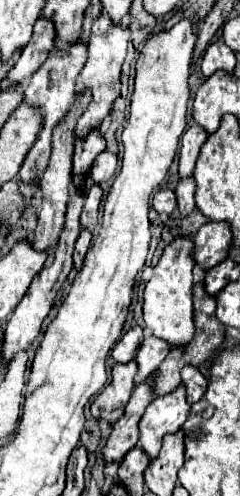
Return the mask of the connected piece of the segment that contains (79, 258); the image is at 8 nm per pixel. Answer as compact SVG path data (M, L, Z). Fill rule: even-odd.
M83 229L81 235L79 235L79 239L77 239L75 255L73 255L73 259L75 259L75 269L77 269L77 271L79 271L81 265L83 265L83 259L85 259L85 255L87 255L87 251L89 251L89 245L91 245L91 233Z

